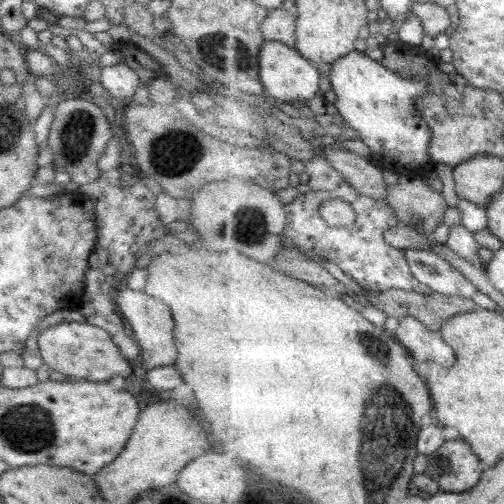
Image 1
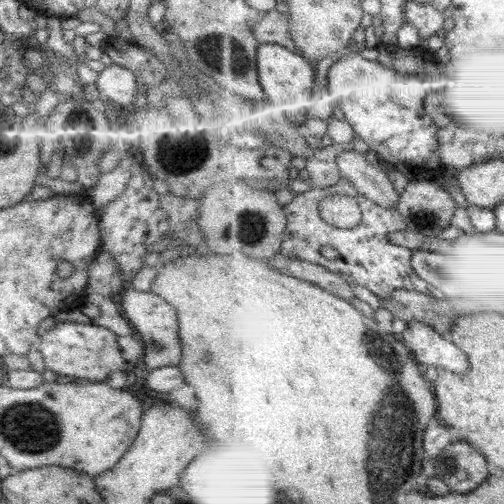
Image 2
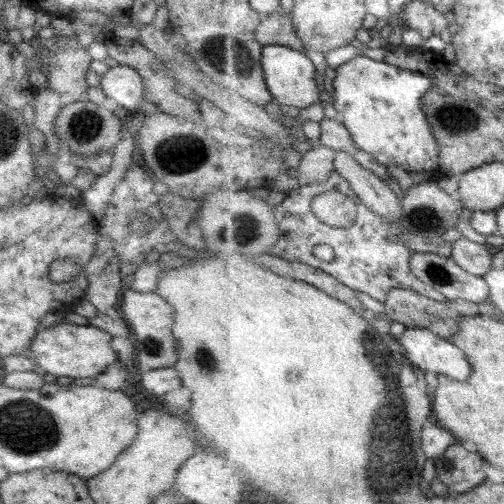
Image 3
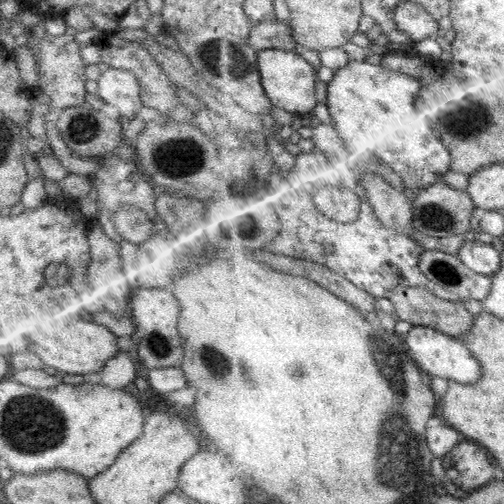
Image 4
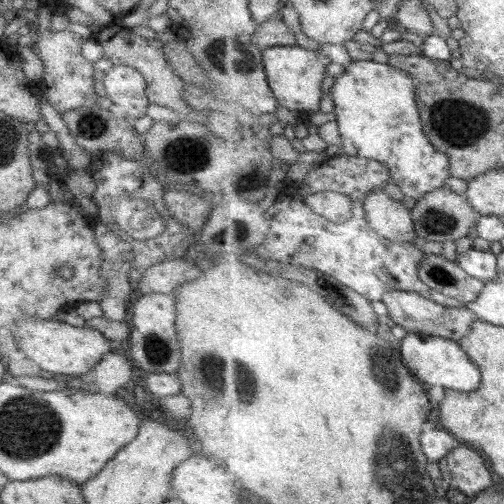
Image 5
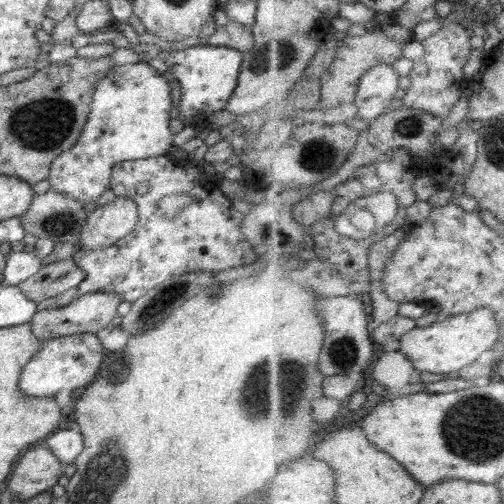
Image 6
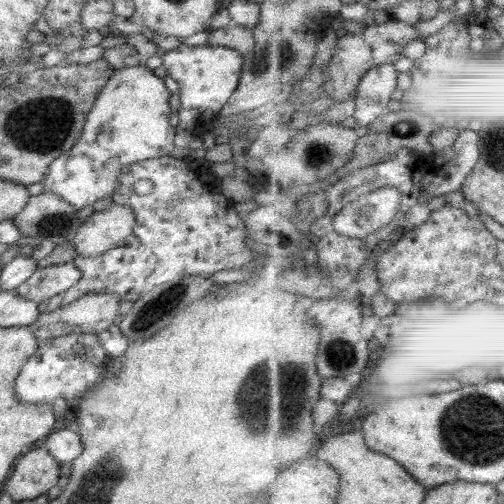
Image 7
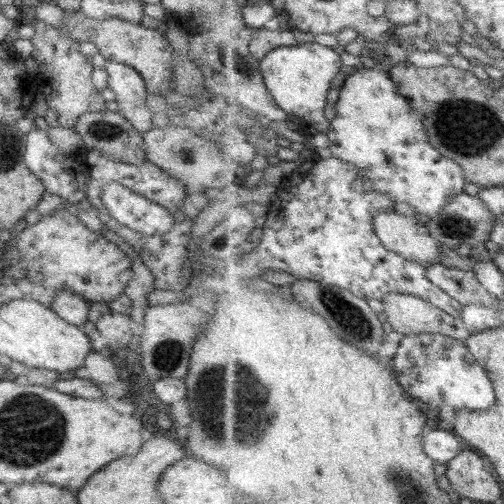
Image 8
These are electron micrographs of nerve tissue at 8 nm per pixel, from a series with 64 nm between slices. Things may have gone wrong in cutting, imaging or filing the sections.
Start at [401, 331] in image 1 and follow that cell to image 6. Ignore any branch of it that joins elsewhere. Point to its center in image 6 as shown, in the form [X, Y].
[67, 363]

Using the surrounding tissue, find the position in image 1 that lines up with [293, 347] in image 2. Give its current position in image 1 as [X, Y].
[289, 347]

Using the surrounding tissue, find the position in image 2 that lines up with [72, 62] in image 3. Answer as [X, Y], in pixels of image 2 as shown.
[68, 62]

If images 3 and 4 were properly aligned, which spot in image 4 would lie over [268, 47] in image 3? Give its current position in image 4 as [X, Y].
[263, 50]

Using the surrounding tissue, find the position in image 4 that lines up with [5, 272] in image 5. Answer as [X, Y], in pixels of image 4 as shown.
[0, 275]

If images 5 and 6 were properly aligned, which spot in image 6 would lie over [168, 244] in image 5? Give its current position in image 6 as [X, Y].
[335, 244]

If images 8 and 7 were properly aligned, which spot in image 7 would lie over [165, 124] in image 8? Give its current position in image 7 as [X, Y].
[338, 124]

